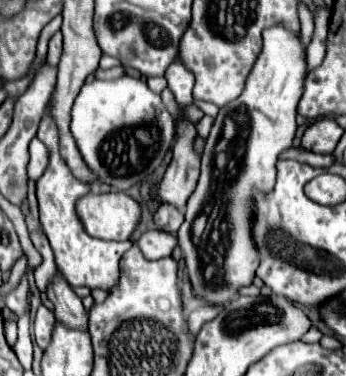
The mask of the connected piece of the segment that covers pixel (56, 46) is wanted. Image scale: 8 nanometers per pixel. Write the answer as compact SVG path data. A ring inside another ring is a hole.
M56 31L54 37L50 39L50 47L48 47L48 59L46 59L46 63L48 63L50 67L56 67L58 61L60 61L60 55L62 55L62 33Z

